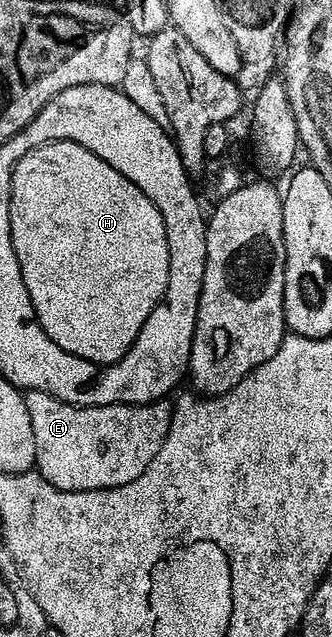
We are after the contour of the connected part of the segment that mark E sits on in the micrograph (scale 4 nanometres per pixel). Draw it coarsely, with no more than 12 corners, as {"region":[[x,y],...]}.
{"region":[[25,398],[36,471],[62,492],[136,482],[166,402],[77,408]]}

